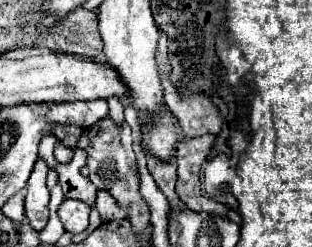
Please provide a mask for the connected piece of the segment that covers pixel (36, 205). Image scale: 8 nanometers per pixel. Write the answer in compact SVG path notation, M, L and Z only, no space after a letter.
M38 159L26 185L26 219L30 227L36 231L42 231L44 225L48 223L46 173L48 173L48 165Z

